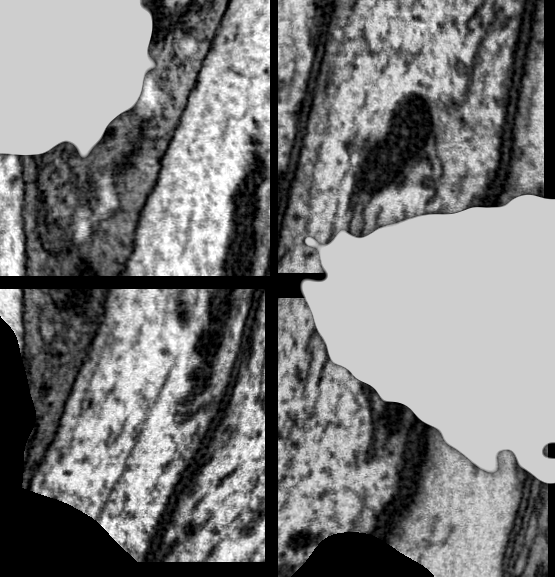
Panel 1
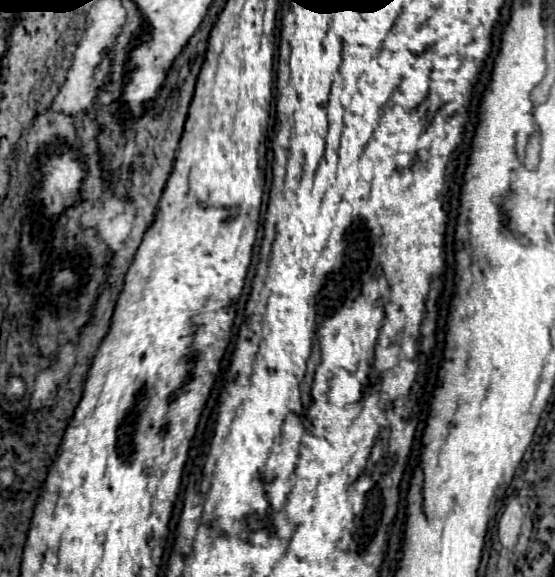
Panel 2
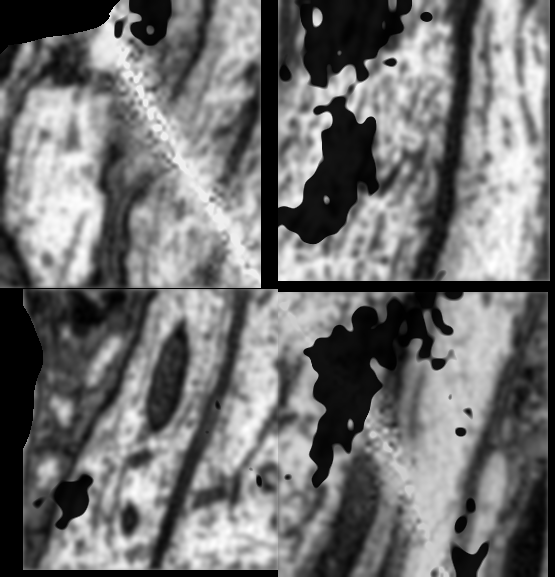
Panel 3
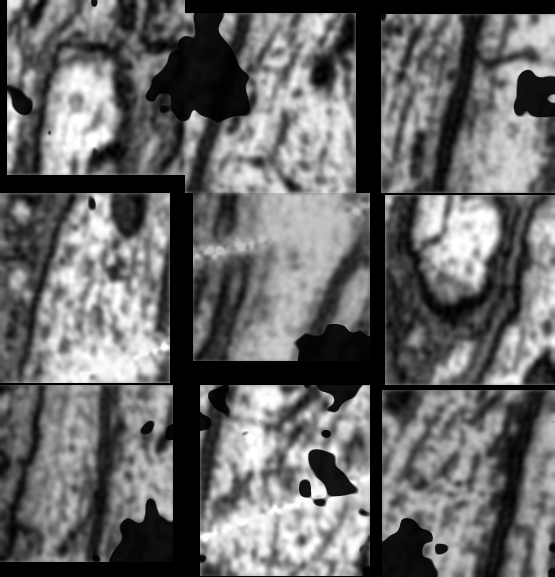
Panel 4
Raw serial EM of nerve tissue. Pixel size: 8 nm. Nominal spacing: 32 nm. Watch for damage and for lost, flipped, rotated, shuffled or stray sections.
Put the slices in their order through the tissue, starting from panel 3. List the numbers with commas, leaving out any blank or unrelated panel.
3, 4, 2, 1

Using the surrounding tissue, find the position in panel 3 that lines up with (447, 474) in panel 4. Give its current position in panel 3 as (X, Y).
(411, 38)

